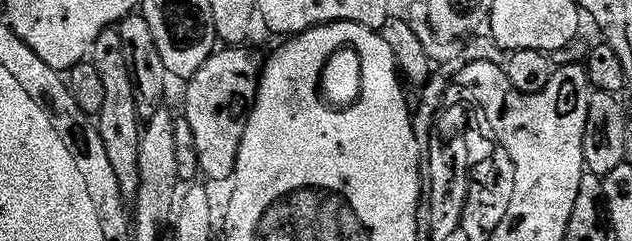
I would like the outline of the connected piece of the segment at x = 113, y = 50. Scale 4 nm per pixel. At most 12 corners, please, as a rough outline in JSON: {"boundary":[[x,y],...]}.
{"boundary":[[112,30],[90,62],[104,87],[96,124],[122,203],[140,188],[139,142],[131,72]]}

